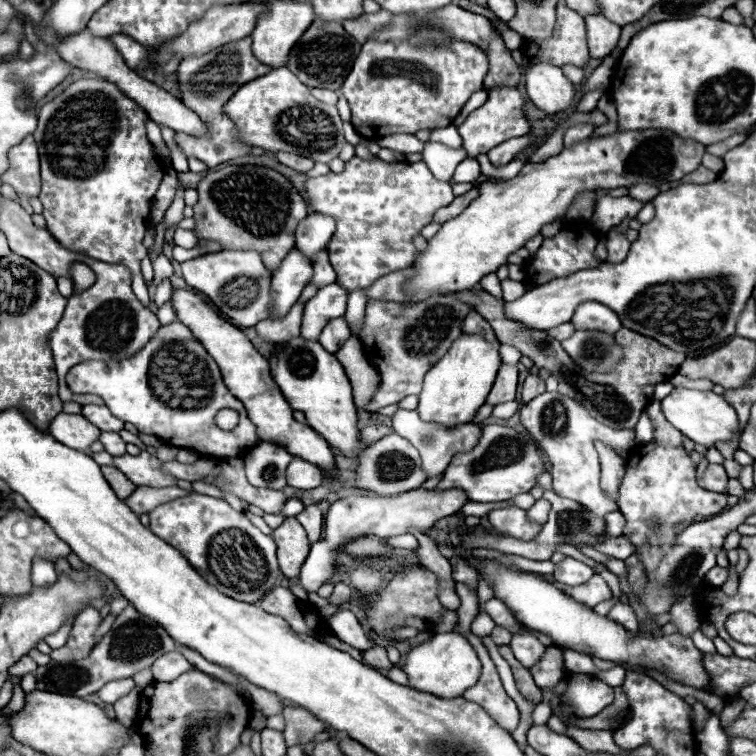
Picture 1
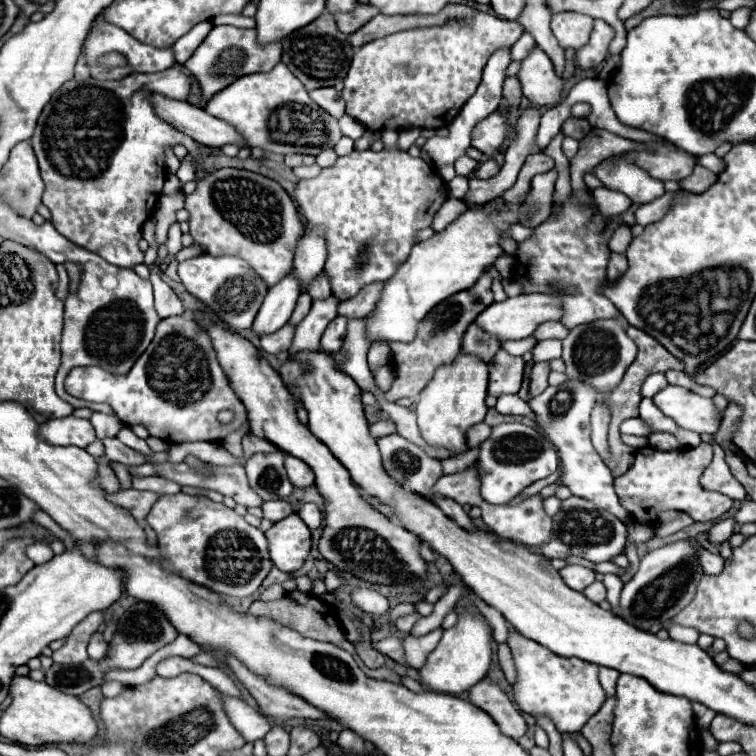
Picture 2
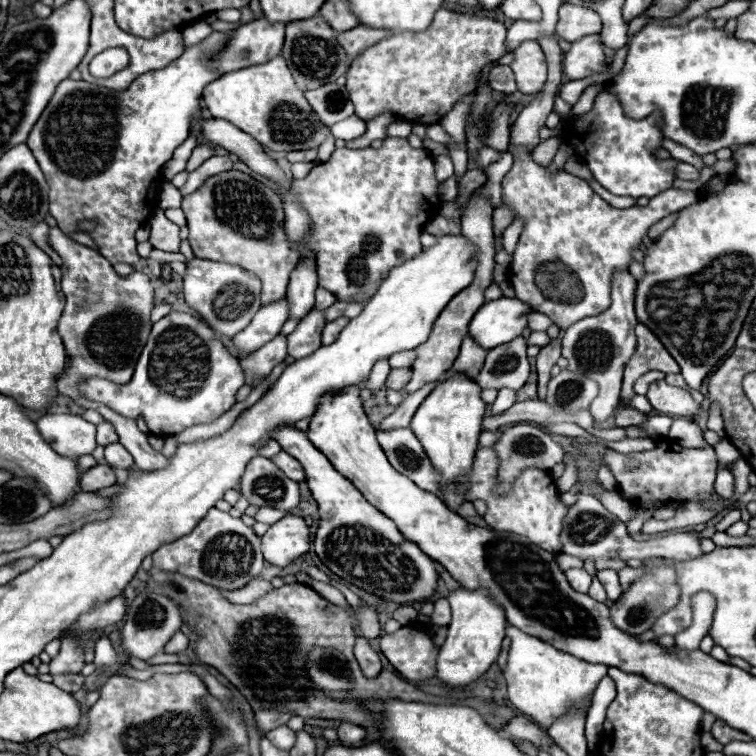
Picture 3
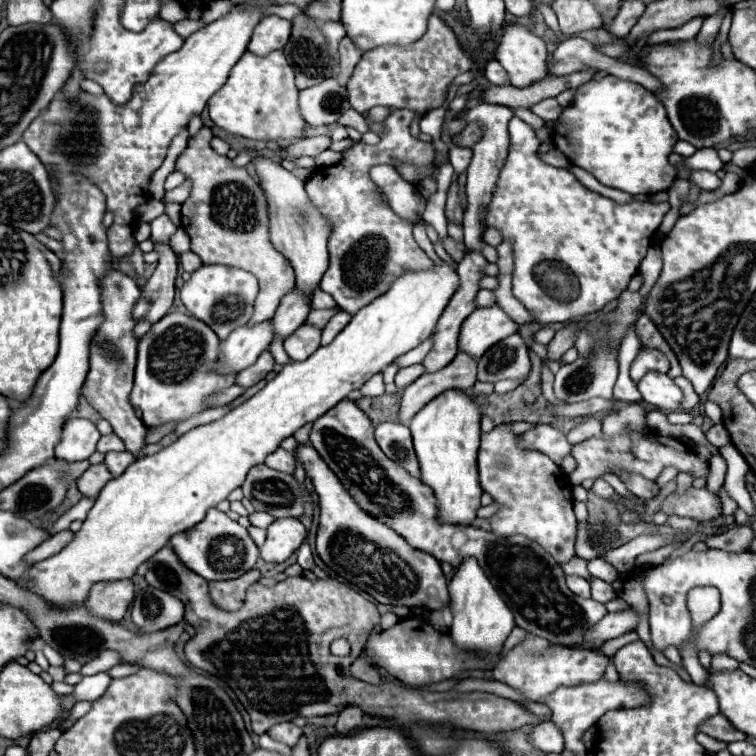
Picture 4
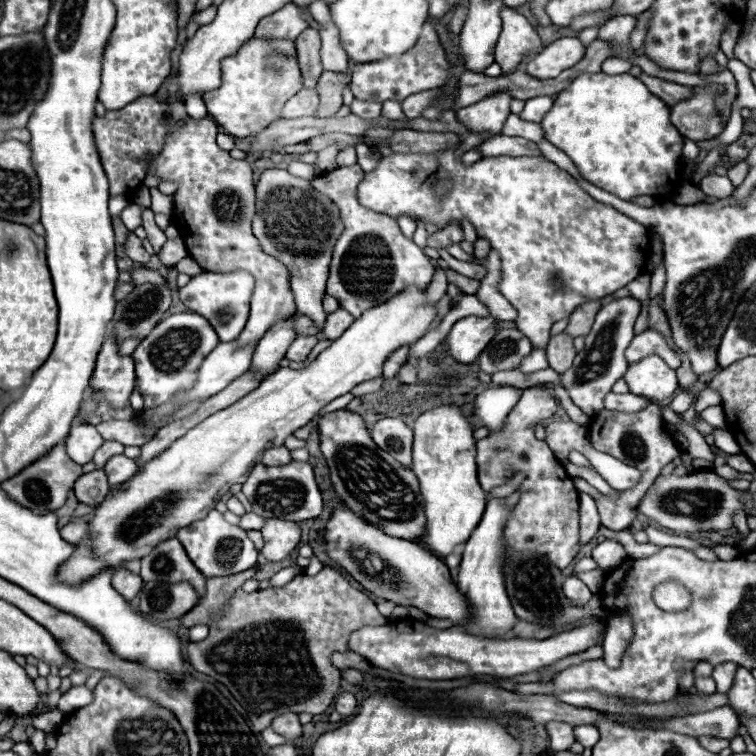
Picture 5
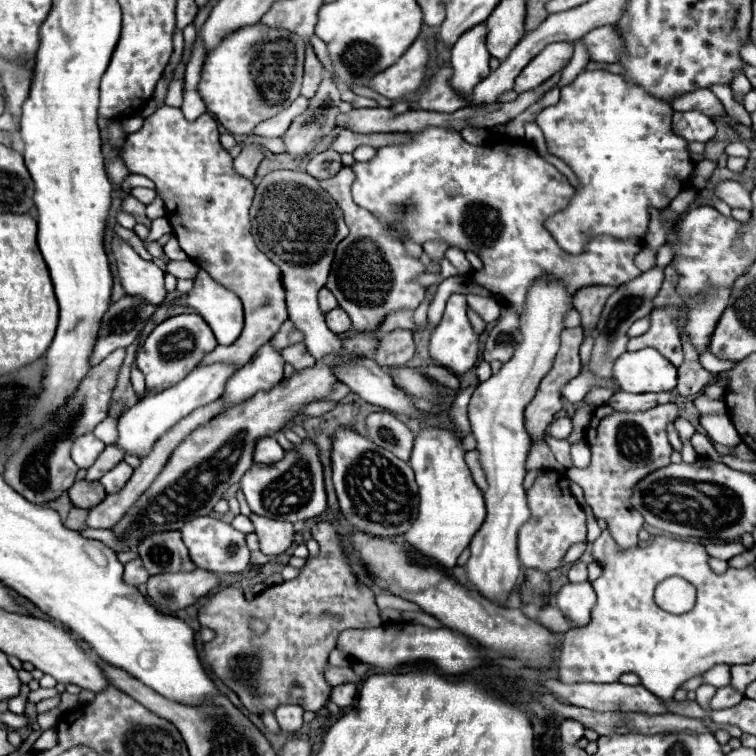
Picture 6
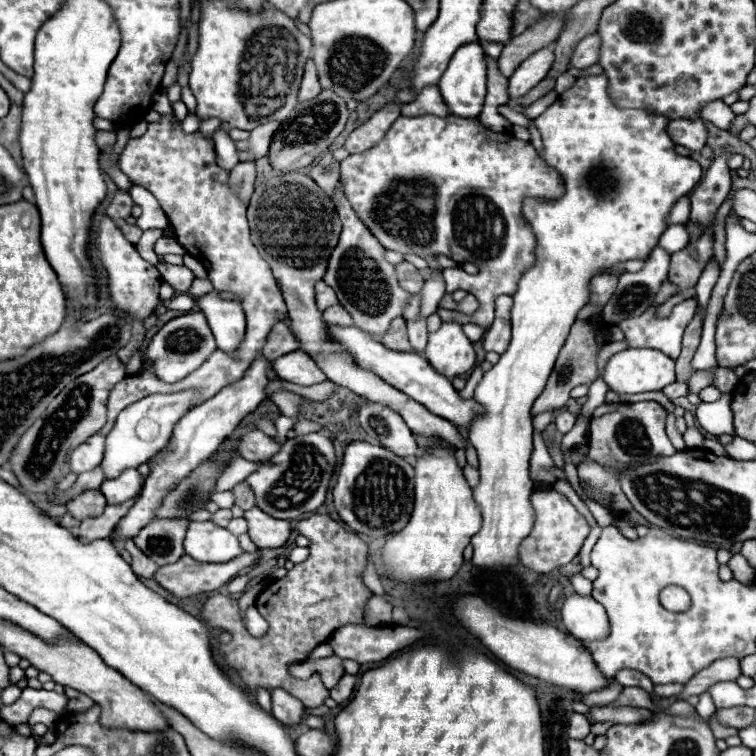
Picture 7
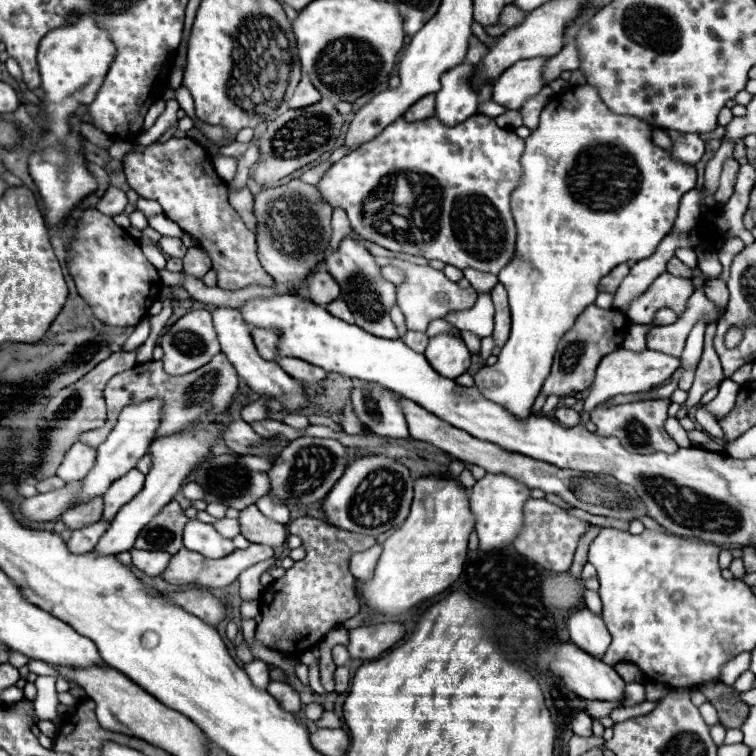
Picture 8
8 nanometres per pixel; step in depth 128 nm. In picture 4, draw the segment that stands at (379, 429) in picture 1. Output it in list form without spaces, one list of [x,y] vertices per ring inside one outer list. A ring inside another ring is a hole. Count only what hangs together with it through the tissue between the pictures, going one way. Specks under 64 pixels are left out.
[[[458,352],[446,368],[432,374],[422,374],[418,380],[414,380],[410,386],[402,390],[398,422],[406,424],[422,406],[426,406],[432,398],[446,390],[472,388],[476,384],[476,364],[476,358],[472,358],[466,352]]]

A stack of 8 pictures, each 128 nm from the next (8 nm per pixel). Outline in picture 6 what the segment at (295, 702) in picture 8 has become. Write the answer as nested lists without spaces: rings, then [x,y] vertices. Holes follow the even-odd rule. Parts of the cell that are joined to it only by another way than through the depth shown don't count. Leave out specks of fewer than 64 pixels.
[[[282,704],[276,708],[274,714],[280,724],[280,730],[284,730],[284,732],[296,732],[302,726],[304,710],[296,704]]]

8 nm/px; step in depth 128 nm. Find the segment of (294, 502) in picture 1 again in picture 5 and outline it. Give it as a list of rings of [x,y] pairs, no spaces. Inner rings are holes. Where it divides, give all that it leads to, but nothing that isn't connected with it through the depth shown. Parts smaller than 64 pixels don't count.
[[[248,512],[248,514],[244,514],[242,518],[240,518],[240,526],[244,528],[244,530],[260,530],[260,526],[264,526],[264,518],[260,518],[258,514],[254,514],[254,512]]]

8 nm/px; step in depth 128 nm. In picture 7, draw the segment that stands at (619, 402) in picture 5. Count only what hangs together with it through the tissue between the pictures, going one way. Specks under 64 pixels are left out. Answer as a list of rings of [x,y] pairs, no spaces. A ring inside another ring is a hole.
[[[674,382],[674,384],[670,384],[670,386],[666,386],[664,390],[662,390],[662,394],[666,396],[666,398],[670,398],[670,400],[674,400],[674,398],[678,398],[678,396],[684,396],[688,392],[688,384],[684,384],[684,382]]]

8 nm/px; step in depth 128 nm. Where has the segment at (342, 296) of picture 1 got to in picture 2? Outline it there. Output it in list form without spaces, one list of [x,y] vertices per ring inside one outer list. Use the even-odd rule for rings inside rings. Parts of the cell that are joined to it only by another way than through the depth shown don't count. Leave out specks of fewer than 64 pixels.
[[[330,294],[326,300],[314,300],[308,316],[296,326],[296,336],[290,348],[290,354],[296,354],[298,350],[318,350],[320,338],[324,334],[324,328],[336,318],[336,306],[340,300]]]

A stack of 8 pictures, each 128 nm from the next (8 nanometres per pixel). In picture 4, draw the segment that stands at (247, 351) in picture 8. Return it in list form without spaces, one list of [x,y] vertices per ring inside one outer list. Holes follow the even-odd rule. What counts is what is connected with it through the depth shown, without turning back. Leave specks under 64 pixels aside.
[[[204,264],[192,272],[192,278],[184,282],[180,290],[182,304],[188,312],[206,322],[220,340],[228,338],[228,334],[240,326],[246,326],[254,314],[254,300],[258,294],[258,280],[240,268],[230,268],[224,264]]]

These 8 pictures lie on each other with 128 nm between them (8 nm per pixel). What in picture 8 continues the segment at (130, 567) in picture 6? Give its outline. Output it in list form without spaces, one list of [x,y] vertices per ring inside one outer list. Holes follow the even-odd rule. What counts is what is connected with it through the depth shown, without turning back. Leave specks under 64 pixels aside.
[[[132,548],[130,552],[132,552],[132,564],[142,572],[146,572],[148,576],[162,574],[172,558],[166,552],[148,552],[148,550],[136,550],[136,548]]]

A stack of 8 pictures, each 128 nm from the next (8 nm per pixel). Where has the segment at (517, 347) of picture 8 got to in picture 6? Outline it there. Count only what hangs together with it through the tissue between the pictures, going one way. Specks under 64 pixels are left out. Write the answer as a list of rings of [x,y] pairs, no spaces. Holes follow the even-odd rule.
[[[602,70],[580,72],[572,84],[560,88],[558,104],[548,106],[538,114],[536,124],[542,128],[550,152],[562,158],[580,180],[580,188],[576,188],[570,206],[550,216],[544,224],[562,250],[582,254],[590,236],[596,234],[610,234],[614,238],[644,238],[650,222],[648,208],[666,208],[674,196],[688,186],[694,166],[688,158],[688,142],[672,132],[672,114],[674,110],[668,102],[648,96],[642,86],[628,82],[620,74]],[[538,280],[532,284],[528,290],[526,310],[520,316],[520,332],[524,340],[518,344],[514,358],[502,364],[498,374],[480,382],[470,398],[468,416],[472,434],[478,440],[476,448],[488,478],[488,490],[484,492],[486,520],[470,542],[470,558],[464,568],[468,582],[484,594],[484,598],[496,602],[498,606],[506,606],[506,600],[516,586],[516,576],[520,572],[518,528],[530,518],[526,492],[522,488],[522,480],[526,476],[526,456],[530,450],[530,438],[524,430],[524,406],[532,400],[540,380],[552,368],[552,360],[560,344],[558,336],[564,330],[562,320],[570,308],[572,298],[560,282]]]

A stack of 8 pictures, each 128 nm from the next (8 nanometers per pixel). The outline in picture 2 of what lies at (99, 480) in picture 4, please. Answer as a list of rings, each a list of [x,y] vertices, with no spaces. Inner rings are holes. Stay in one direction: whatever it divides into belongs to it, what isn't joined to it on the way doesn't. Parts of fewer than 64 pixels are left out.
[[[100,464],[100,466],[98,466],[98,476],[100,476],[100,486],[102,486],[108,494],[120,492],[120,482],[118,482],[118,478],[116,478],[116,474],[112,472],[110,466]]]

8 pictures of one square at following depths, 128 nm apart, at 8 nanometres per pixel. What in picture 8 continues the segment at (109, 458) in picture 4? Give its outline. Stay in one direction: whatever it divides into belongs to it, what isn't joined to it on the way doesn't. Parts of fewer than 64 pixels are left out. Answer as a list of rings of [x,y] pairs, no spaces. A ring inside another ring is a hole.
[[[130,470],[124,478],[112,482],[108,492],[104,492],[104,514],[102,518],[112,518],[120,506],[128,504],[140,490],[144,488],[144,474],[138,470]]]

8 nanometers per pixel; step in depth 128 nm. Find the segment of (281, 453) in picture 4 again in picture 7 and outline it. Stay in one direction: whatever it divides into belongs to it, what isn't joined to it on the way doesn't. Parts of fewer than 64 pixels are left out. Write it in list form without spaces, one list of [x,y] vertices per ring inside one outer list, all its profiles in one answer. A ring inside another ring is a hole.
[[[252,430],[238,440],[238,452],[250,462],[266,462],[280,452],[280,444],[272,436],[266,436],[260,430]]]

